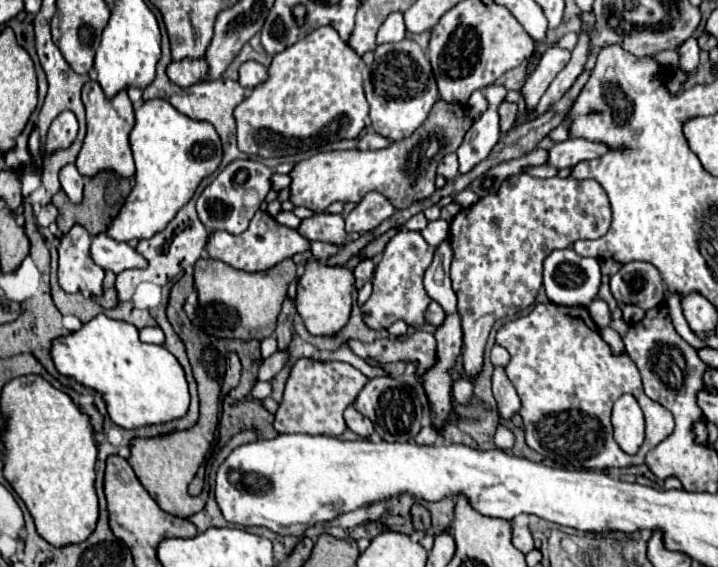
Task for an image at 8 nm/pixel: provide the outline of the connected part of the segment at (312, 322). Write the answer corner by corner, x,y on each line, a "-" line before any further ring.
309,262
305,274
297,286
297,312
303,318
309,334
313,336
335,336
351,316
351,290
353,290
353,272
343,266
325,266
321,262

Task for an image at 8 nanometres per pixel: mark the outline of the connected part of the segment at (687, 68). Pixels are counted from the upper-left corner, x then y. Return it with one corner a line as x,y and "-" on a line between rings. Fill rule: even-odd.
689,38
683,42
683,46
677,50
679,52
679,68
689,76
697,74
697,66
699,66
699,46
695,38

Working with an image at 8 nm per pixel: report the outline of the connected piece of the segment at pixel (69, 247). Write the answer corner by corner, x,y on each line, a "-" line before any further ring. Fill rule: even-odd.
73,226
69,234
61,236
61,244
59,244
59,286
69,292
85,292
91,296
101,296
103,294
103,278
105,278
105,270
101,266
97,266
93,262
93,258
89,258
89,242
91,242
91,234
83,228
83,226

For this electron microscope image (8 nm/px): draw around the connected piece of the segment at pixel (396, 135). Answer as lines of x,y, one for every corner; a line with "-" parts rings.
403,38
395,44
379,44
369,82
373,90
365,90
371,106
371,122
377,134
397,142
411,136
429,116
433,104
439,100
437,84
427,56
413,38

